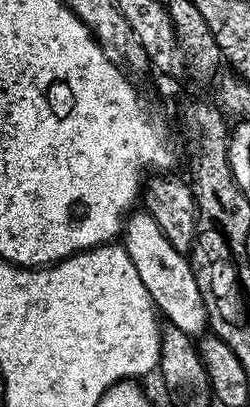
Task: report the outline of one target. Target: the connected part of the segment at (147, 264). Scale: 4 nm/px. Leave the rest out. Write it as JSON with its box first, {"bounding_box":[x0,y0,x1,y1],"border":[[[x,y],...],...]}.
{"bounding_box":[123,210,207,338],"border":[[[144,210],[134,211],[126,219],[123,225],[123,247],[131,262],[135,262],[135,271],[143,281],[143,286],[147,286],[147,294],[153,300],[158,313],[162,317],[167,316],[168,323],[183,330],[183,334],[192,338],[200,337],[207,328],[205,307],[188,255],[171,246],[167,235],[159,228],[159,223]]]}

